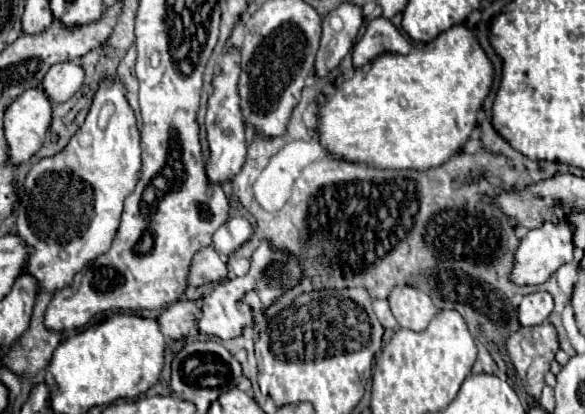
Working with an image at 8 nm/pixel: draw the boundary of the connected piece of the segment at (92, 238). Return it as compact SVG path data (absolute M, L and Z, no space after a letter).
M114 78L100 80L86 122L80 126L80 130L72 136L72 140L60 154L44 158L32 166L26 184L20 192L16 234L28 246L34 248L34 252L28 258L26 272L36 276L40 292L54 292L72 284L76 272L80 272L88 262L92 262L110 248L118 232L124 200L132 194L140 178L140 154L140 130L136 126L134 110L126 100L124 84Z

